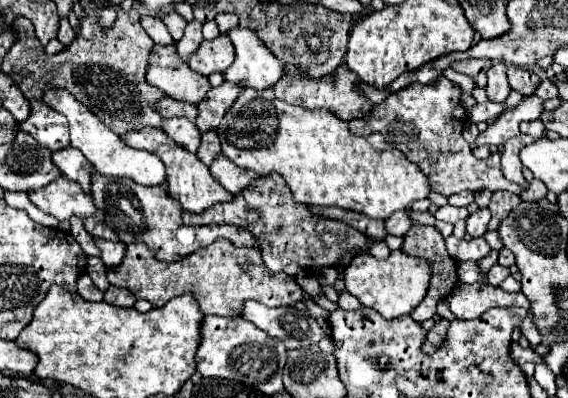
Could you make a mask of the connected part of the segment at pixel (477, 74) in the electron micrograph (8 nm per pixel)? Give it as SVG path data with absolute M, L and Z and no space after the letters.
M466 59L466 61L454 61L454 65L450 65L454 71L468 75L478 87L486 85L486 71L490 69L492 61L486 59Z

